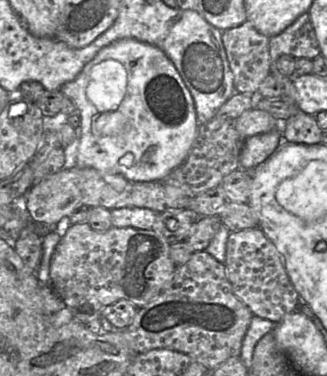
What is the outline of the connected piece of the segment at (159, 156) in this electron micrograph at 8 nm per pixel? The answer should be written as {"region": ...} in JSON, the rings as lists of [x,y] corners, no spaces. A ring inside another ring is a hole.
{"region":[[[124,38],[103,47],[71,82],[60,89],[73,101],[81,116],[81,134],[74,164],[120,174],[135,182],[162,181],[189,153],[198,129],[196,109],[172,61],[158,47]]]}

